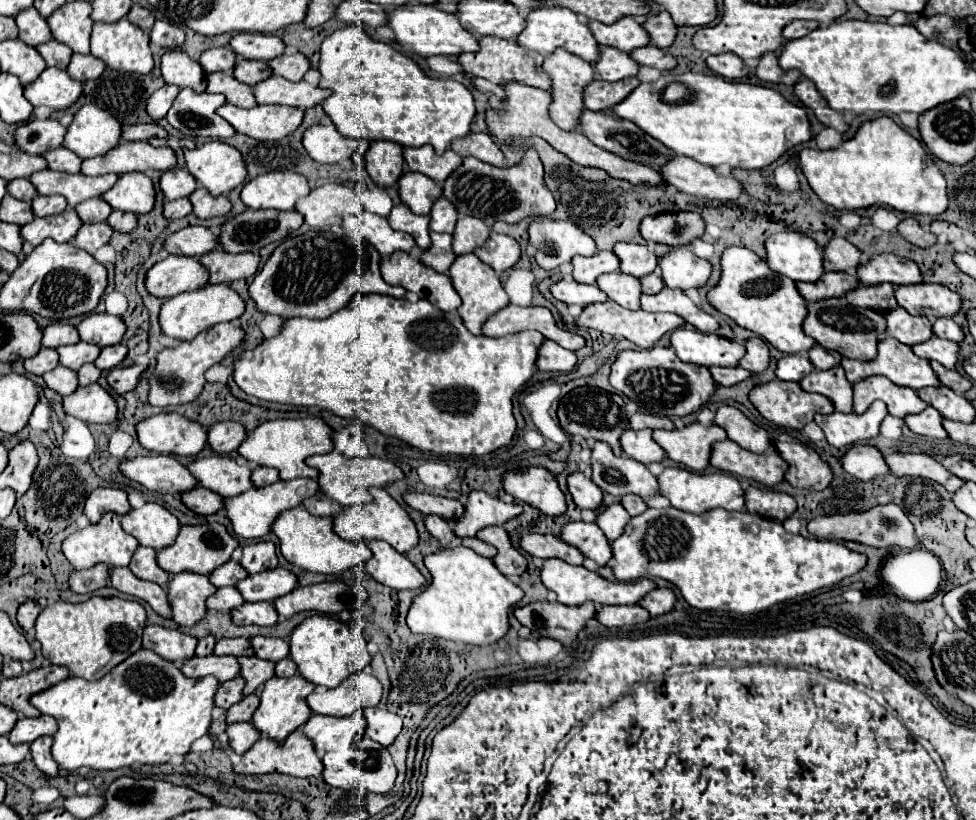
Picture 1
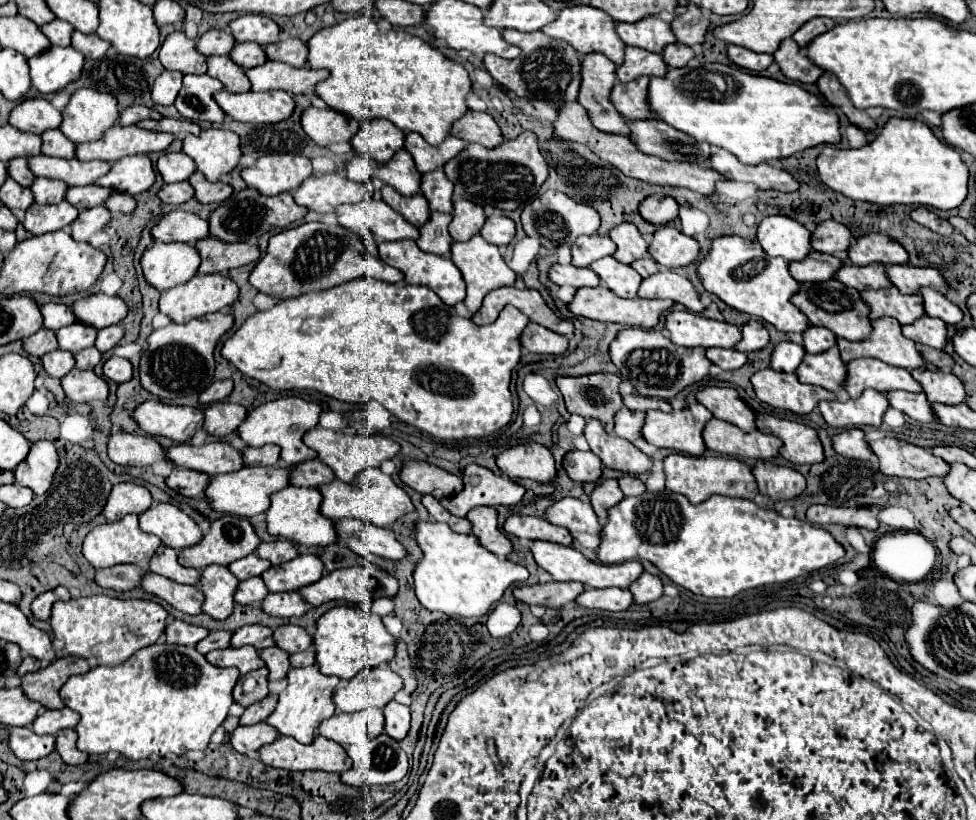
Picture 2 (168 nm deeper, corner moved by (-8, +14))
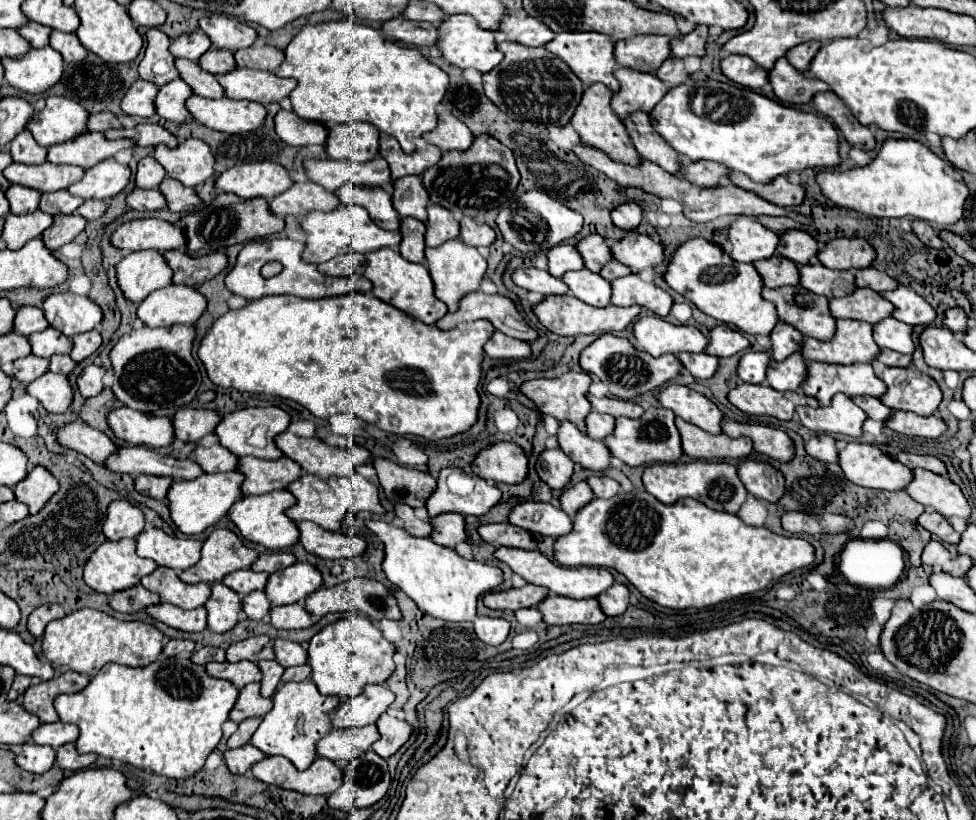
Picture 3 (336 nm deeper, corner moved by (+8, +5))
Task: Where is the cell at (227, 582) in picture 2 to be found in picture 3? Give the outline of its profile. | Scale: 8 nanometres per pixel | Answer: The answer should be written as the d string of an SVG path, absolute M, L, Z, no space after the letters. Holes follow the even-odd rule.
M212 583L212 599L206 603L208 627L216 633L226 633L240 623L242 597L222 583Z

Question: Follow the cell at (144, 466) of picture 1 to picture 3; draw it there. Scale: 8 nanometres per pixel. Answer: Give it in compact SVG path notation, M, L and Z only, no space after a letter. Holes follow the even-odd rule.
M80 419L64 425L62 429L58 429L56 441L62 447L74 449L74 451L86 455L94 463L104 463L104 459L108 455L112 455L112 451L116 449L116 445L102 431L86 425Z

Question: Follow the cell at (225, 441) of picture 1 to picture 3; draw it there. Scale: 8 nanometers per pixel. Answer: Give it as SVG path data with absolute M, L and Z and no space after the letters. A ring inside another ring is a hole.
M182 407L172 417L174 437L184 443L198 443L204 435L212 433L216 425L220 423L220 417L216 411L210 409L192 409Z

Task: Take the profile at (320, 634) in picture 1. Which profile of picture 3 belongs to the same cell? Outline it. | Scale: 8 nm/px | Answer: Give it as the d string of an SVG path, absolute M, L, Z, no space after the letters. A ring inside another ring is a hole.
M352 615L324 627L312 637L308 647L308 665L312 667L312 681L320 693L350 699L360 695L366 685L386 683L396 669L392 661L394 653L394 643L384 639L382 631L368 617Z

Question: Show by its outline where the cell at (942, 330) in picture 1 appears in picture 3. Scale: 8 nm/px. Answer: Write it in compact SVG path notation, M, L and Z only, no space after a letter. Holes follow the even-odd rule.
M898 285L896 289L882 293L882 297L894 305L892 317L902 323L932 325L932 321L936 319L936 311L910 287Z

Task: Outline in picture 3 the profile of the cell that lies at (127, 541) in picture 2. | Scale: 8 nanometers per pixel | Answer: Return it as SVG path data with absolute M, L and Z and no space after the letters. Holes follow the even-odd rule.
M122 539L120 543L106 541L88 559L88 563L84 567L84 581L86 581L86 585L90 585L98 593L114 595L116 591L136 587L140 583L140 579L150 575L156 567L158 565L152 563L152 559L140 559L136 555L136 541L134 539Z

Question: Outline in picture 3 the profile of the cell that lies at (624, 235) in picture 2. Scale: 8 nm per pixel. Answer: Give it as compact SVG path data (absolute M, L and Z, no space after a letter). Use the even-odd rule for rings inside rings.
M600 235L582 237L576 243L576 249L584 259L584 267L594 273L598 273L604 263L612 261L612 255L608 255L608 245L604 243L604 237L600 237Z

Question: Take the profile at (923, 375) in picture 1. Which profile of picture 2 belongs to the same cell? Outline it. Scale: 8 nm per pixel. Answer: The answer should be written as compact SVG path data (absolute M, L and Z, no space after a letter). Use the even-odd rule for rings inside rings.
M880 318L880 320L874 320L872 324L874 324L874 330L870 338L864 342L850 342L850 340L838 338L840 356L844 362L870 356L906 370L916 370L926 366L926 360L918 352L916 342L908 340L902 334L900 322L892 318Z

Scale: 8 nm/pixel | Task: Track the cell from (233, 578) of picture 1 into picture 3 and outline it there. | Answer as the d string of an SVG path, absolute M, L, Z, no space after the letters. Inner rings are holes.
M240 569L240 571L234 571L232 575L226 575L224 577L224 585L230 587L232 591L236 591L238 595L248 595L252 591L258 591L258 589L264 589L266 587L266 581L268 581L268 573L256 573L256 571L248 571L248 569Z

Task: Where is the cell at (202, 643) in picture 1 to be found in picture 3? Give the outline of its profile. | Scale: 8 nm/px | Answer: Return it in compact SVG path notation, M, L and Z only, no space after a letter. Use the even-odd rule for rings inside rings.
M200 647L194 651L192 661L198 665L206 665L210 661L226 661L226 651L224 649L216 649L216 647Z

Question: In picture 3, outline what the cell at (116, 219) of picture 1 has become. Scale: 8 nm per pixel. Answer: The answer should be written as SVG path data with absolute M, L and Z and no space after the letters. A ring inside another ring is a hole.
M88 199L88 201L84 201L76 211L78 211L86 221L94 221L94 219L98 219L98 217L104 215L106 207L108 207L106 201L100 201L100 199Z

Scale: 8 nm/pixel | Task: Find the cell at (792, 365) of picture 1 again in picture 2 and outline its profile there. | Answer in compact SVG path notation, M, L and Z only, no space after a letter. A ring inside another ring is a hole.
M786 340L774 348L770 366L780 372L794 372L800 366L800 362L804 360L804 356L806 356L806 350L800 344Z

